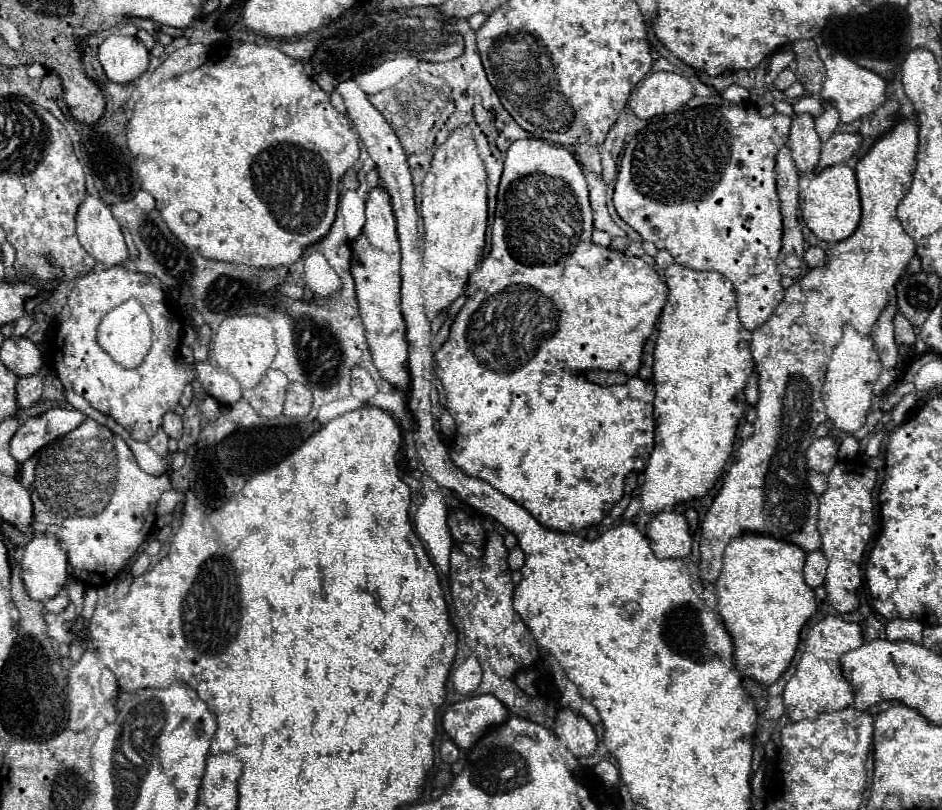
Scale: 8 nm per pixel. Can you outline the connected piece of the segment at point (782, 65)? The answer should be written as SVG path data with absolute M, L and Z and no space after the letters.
M786 46L782 50L778 50L772 58L770 58L770 74L780 74L782 70L786 70L794 60L794 48Z

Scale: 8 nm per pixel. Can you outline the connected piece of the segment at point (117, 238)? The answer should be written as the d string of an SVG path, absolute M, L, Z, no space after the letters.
M86 194L78 206L76 234L82 248L106 266L120 264L128 258L120 222L98 196Z

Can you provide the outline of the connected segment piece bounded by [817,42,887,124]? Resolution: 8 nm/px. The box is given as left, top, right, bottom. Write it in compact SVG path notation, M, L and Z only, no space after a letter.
M819 42L817 45L818 54L826 68L826 80L822 84L820 98L840 110L840 118L844 124L850 124L850 122L874 112L882 102L885 102L886 80L882 80L872 70L858 66L856 62L848 60L846 56L840 53L834 54L832 48L823 42Z

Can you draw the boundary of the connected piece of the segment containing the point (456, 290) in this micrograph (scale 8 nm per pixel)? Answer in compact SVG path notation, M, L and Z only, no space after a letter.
M456 128L446 142L436 148L432 164L422 180L420 214L426 230L422 288L426 308L436 312L464 294L466 278L476 270L484 250L484 234L488 224L488 184L486 168L470 128Z

